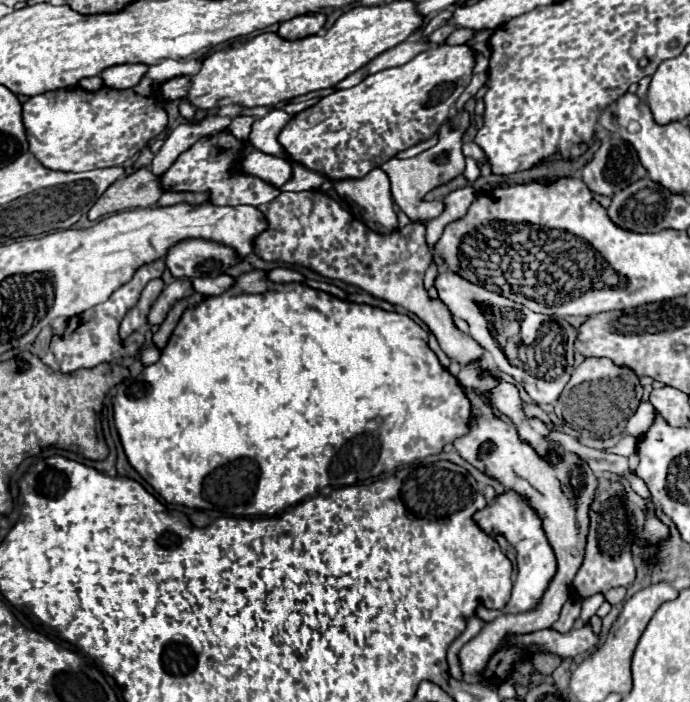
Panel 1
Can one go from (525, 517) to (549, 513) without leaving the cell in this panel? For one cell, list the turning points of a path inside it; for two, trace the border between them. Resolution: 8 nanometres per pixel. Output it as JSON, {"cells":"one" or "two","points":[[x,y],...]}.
{"cells":"two","points":[[557,568],[554,551],[544,534],[542,521],[538,518],[536,511],[530,508],[528,501],[522,498],[520,494],[513,490],[506,491]]}

